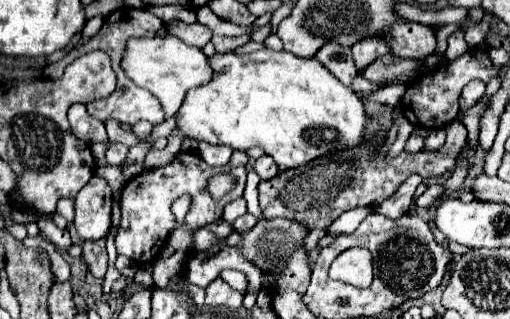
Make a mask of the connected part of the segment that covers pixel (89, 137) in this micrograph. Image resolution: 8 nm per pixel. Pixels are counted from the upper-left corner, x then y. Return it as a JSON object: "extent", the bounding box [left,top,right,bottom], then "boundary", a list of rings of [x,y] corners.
{"extent":[68,104,108,144],"boundary":[[[74,104],[74,106],[70,106],[70,110],[68,110],[68,120],[70,120],[72,132],[74,132],[80,140],[90,142],[90,144],[94,144],[94,142],[108,144],[108,134],[106,134],[104,122],[88,116],[84,104]]]}

